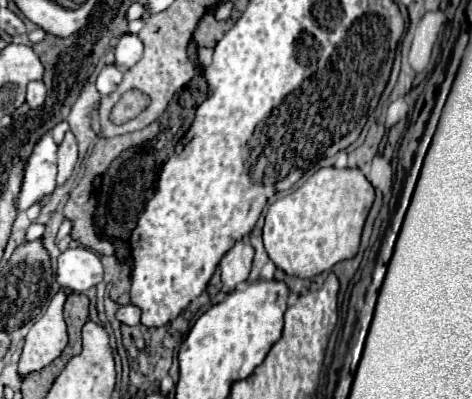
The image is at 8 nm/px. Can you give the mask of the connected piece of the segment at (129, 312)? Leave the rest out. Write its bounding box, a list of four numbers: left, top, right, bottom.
[116,304,140,326]

